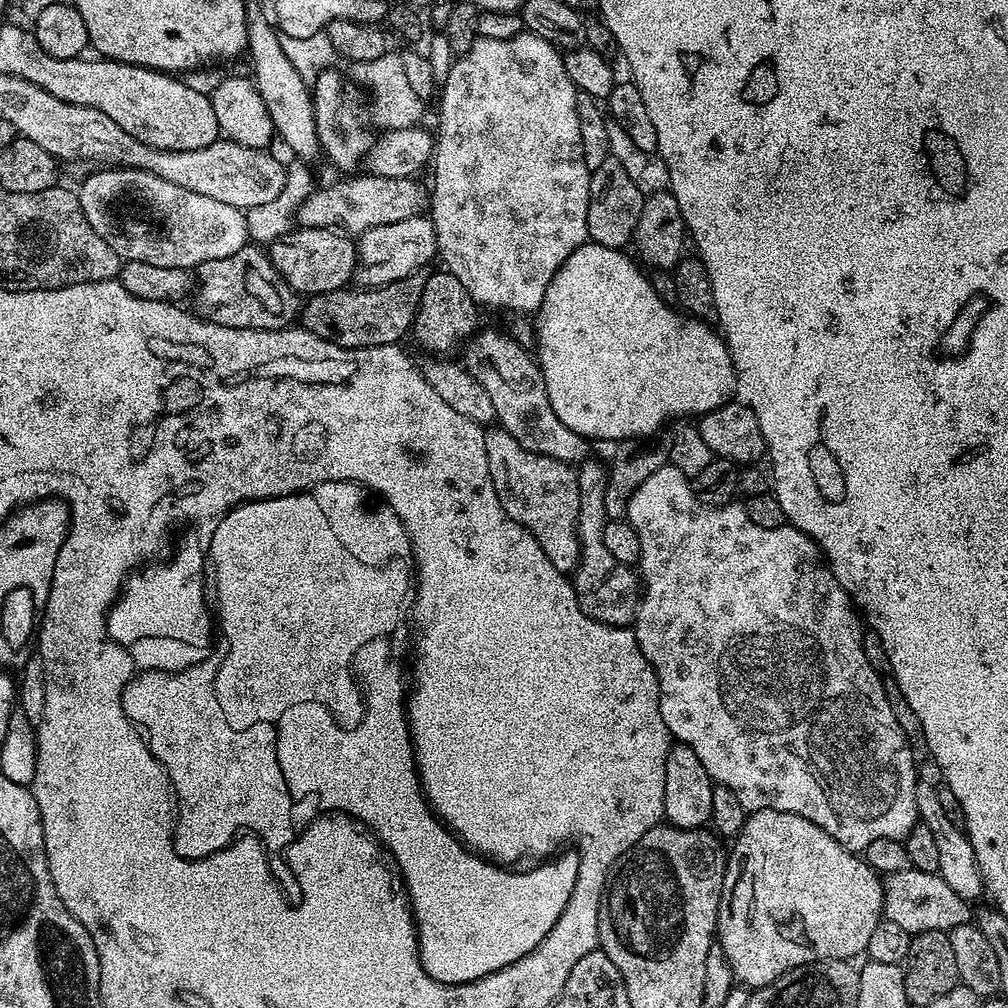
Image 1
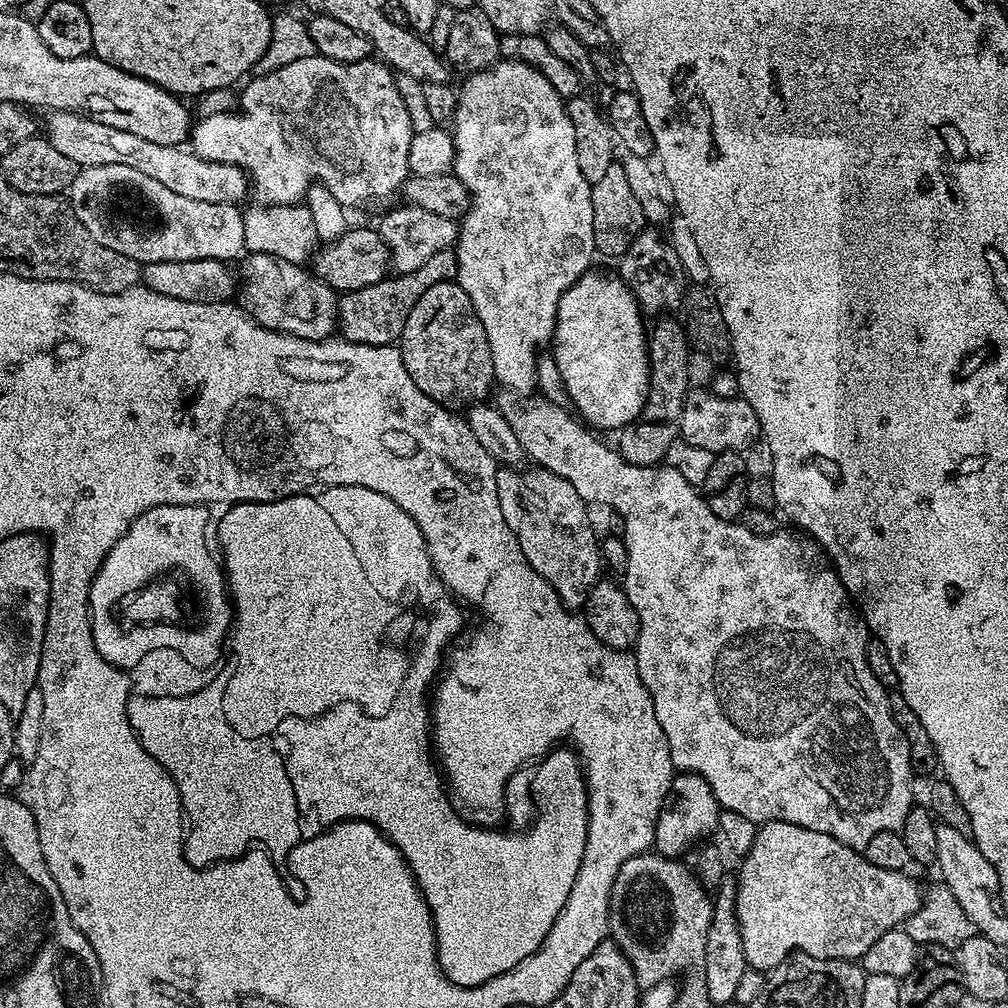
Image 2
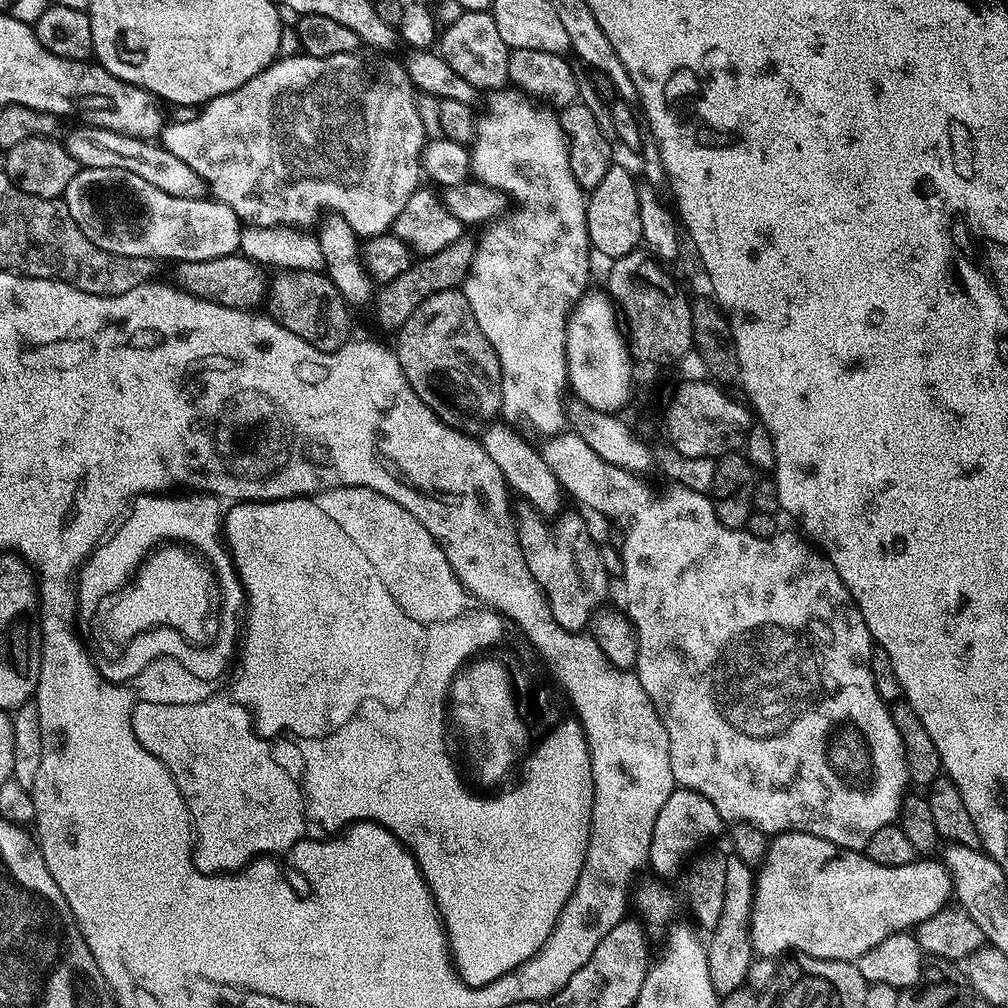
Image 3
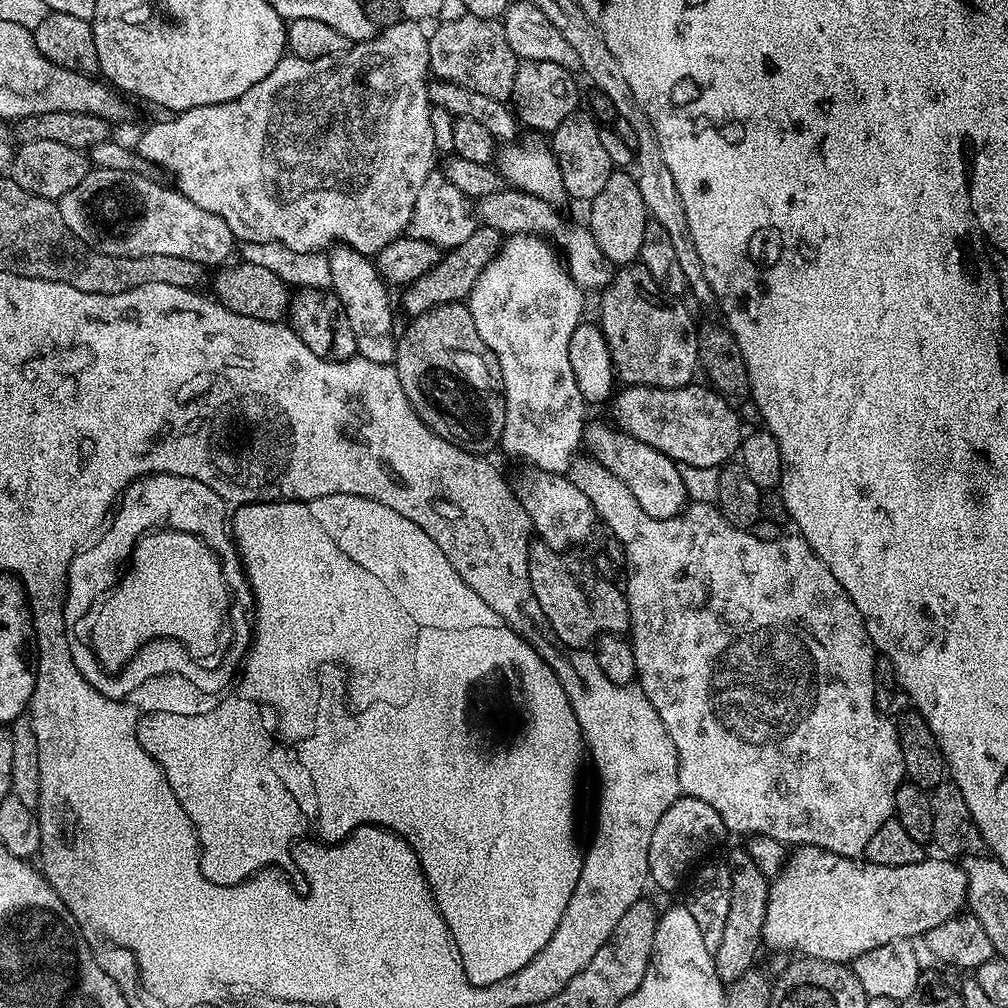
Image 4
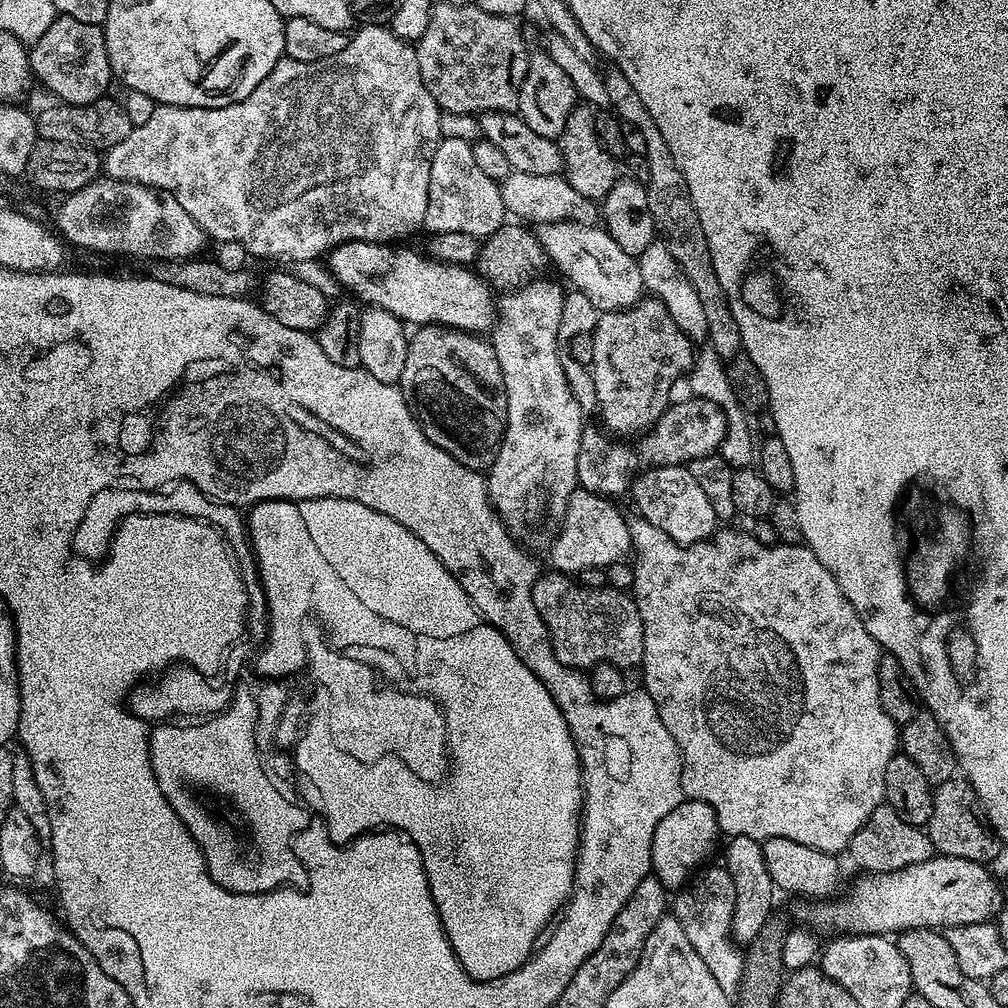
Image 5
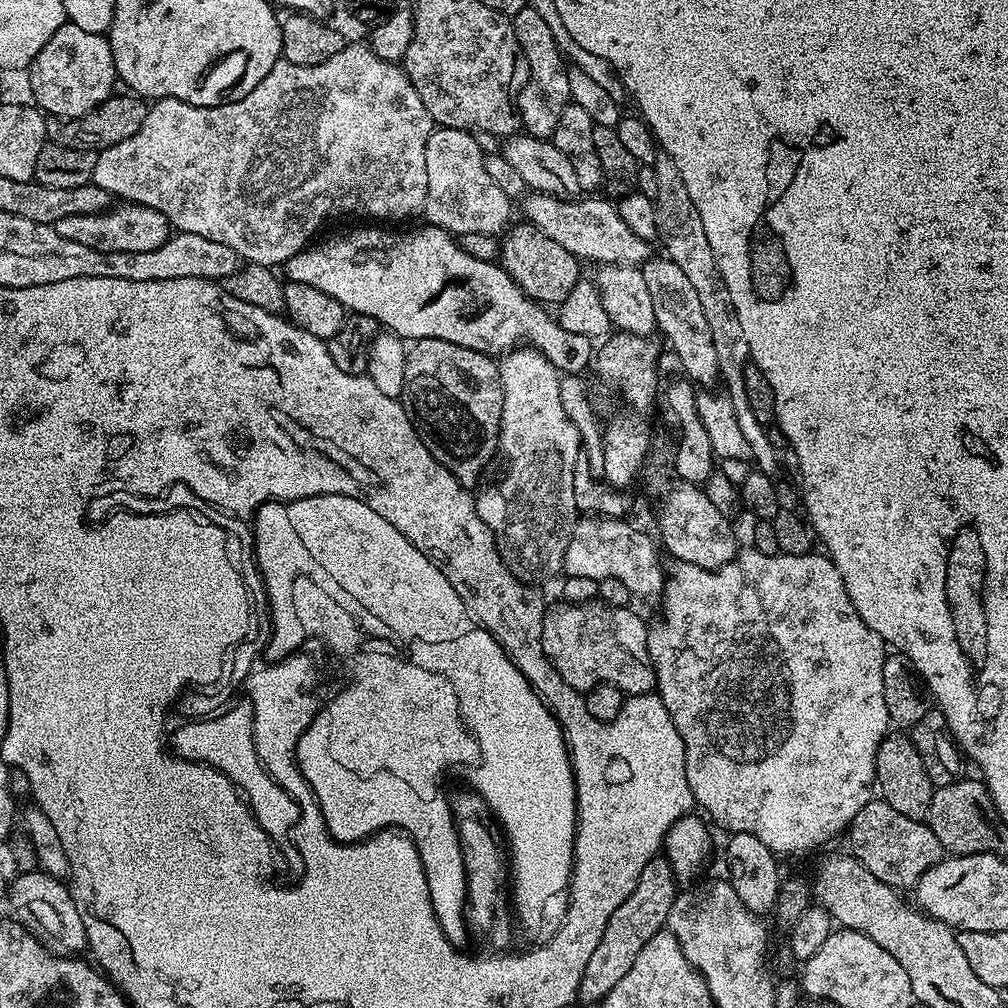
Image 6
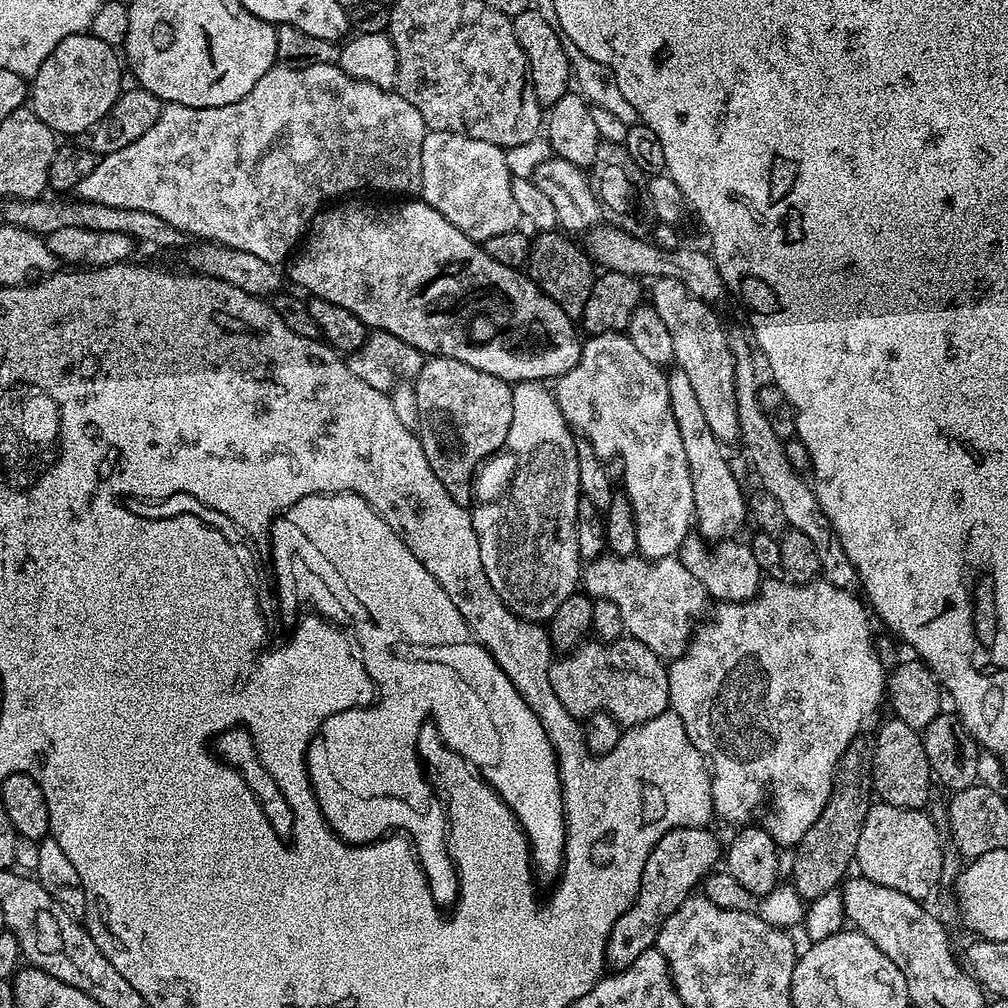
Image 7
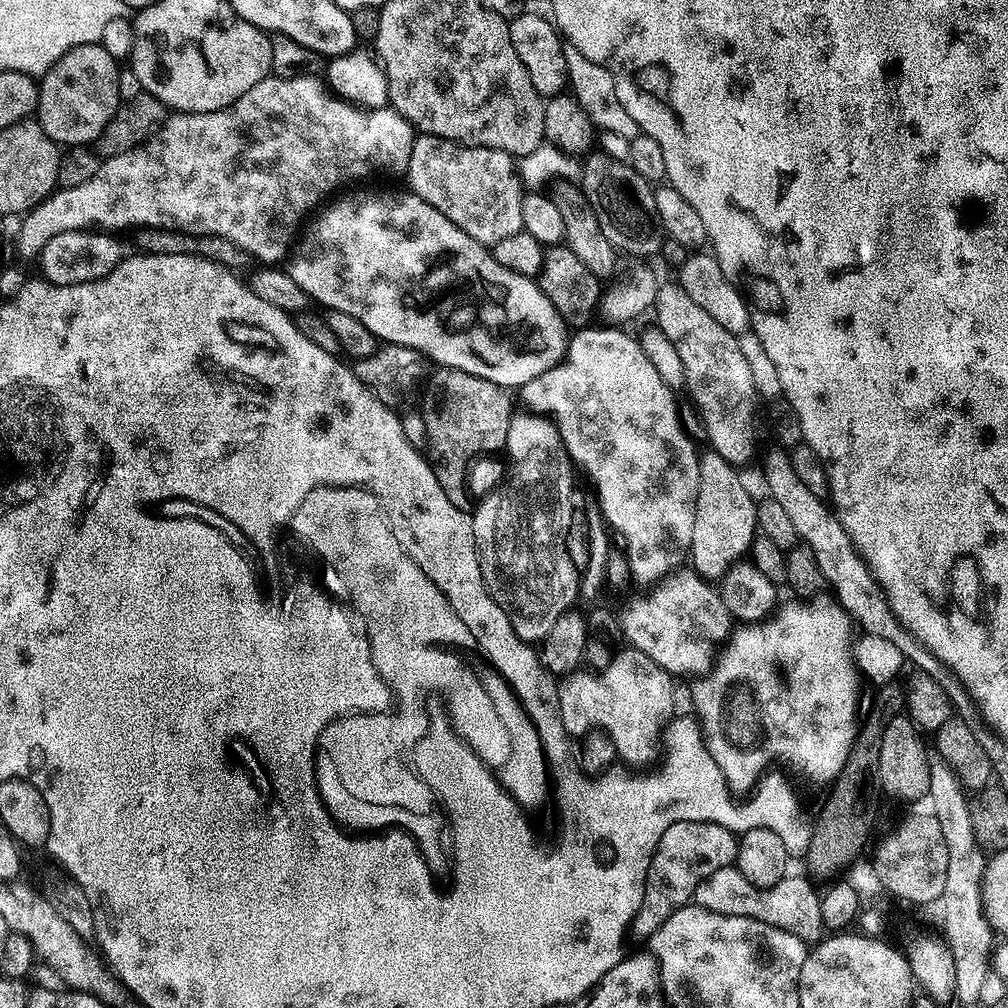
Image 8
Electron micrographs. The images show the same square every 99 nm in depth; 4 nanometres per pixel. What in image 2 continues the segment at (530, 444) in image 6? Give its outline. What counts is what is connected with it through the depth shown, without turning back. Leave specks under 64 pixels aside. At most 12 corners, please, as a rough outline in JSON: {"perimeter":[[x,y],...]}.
{"perimeter":[[499,59],[458,88],[456,283],[528,394],[593,267],[565,97]]}

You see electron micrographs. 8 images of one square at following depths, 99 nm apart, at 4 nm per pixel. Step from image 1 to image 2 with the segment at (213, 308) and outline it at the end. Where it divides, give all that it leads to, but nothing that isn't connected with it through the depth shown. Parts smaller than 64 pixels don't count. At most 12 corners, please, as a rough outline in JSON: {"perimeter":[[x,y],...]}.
{"perimeter":[[248,252],[238,304],[303,340],[337,331],[338,293],[304,264]]}

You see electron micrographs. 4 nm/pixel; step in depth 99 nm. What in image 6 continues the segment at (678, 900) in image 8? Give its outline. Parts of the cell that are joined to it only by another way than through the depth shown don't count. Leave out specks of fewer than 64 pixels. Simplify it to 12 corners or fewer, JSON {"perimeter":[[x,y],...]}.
{"perimeter":[[644,861],[586,962],[579,1003],[599,1005],[667,925],[676,875]]}

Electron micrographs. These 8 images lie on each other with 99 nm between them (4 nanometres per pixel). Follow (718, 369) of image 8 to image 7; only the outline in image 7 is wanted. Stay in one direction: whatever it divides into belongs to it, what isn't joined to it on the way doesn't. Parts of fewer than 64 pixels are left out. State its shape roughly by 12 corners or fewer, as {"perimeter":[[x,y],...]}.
{"perimeter":[[678,278],[651,281],[675,367],[706,426],[740,434],[734,358],[716,308]]}

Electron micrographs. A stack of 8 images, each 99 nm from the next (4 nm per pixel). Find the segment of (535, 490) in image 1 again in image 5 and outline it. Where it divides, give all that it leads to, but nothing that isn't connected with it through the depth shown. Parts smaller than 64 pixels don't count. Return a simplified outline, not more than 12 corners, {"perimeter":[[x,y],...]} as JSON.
{"perimeter":[[555,570],[534,606],[566,666],[643,665],[627,591]]}

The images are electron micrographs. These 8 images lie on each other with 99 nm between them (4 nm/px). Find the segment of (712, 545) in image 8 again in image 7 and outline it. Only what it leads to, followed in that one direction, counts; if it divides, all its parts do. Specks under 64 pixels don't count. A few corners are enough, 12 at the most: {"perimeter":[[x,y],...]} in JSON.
{"perimeter":[[686,370],[667,373],[670,410],[694,486],[705,541],[746,520],[722,441],[706,426]]}

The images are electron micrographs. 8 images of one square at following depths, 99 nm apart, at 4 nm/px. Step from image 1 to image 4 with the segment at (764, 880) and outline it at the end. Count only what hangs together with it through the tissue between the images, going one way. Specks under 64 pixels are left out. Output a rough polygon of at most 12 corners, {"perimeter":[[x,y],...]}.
{"perimeter":[[799,845],[769,949],[848,964],[965,907],[959,863]]}

